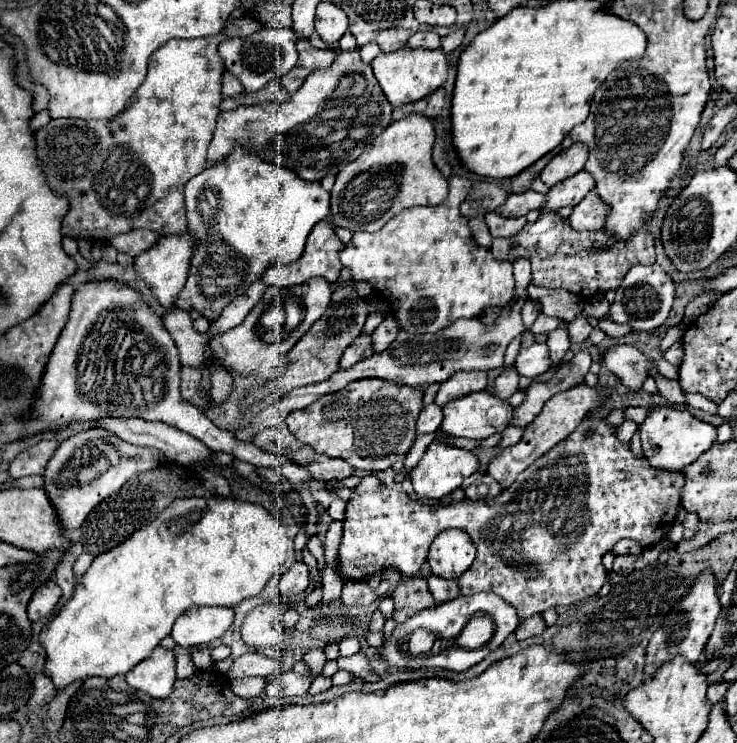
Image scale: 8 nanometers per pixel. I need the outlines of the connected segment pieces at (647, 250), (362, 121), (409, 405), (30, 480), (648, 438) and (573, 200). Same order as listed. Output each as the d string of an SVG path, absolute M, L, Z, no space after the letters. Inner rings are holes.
M543 212L535 222L535 230L523 228L519 234L509 238L493 238L491 252L497 260L513 262L517 258L527 258L533 266L533 284L545 288L563 288L577 296L603 294L607 290L619 288L623 276L635 264L653 264L655 246L653 236L647 228L637 230L629 240L617 242L609 238L603 230L597 232L577 232L569 226L565 218L559 218L555 212ZM609 246L609 250L595 252L595 248Z
M341 50L333 66L309 74L287 102L221 110L207 152L207 166L221 162L239 140L253 146L263 160L289 168L303 180L321 180L359 158L365 146L389 126L391 110L393 106L377 84L371 66L363 64L359 50Z
M357 380L339 390L337 394L325 394L309 408L293 410L287 416L289 432L311 446L319 454L329 458L343 458L353 468L361 470L387 470L397 460L405 458L415 440L415 420L419 416L423 392L387 382L387 380Z
M23 476L13 480L15 488L41 488L43 486L43 476Z
M651 406L647 418L637 428L643 444L645 458L653 468L679 472L691 462L695 462L703 452L707 452L717 438L717 428L713 424L701 422L687 410L675 410L671 406Z
M581 170L569 180L563 180L549 190L543 210L557 210L561 206L577 206L589 192L595 192L593 174L589 174L587 170Z

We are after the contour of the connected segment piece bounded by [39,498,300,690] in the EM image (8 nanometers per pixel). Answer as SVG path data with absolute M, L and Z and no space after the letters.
M179 498L177 502L171 502L169 508L165 508L161 512L161 518L157 518L157 522L151 522L149 526L143 526L143 530L137 530L137 534L131 534L131 538L127 538L125 542L121 542L121 546L115 546L113 550L99 554L93 564L89 566L89 570L81 576L81 580L75 586L75 592L71 596L71 600L61 608L61 612L43 628L41 632L41 644L45 646L47 652L47 662L45 662L45 674L49 674L53 678L53 684L61 690L65 686L69 686L73 680L85 680L89 676L103 676L103 678L111 678L117 674L125 674L129 672L135 664L139 664L141 660L149 658L153 648L171 634L171 628L175 624L175 620L189 610L191 606L237 606L241 600L257 596L263 586L267 584L267 580L273 574L283 574L295 562L294 539L299 532L300 527L292 520L290 523L277 520L273 514L269 514L263 506L253 504L253 502L245 502L245 500L237 500L237 498Z

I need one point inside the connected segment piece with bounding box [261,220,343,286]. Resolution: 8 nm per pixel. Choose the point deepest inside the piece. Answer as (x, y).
(320, 258)

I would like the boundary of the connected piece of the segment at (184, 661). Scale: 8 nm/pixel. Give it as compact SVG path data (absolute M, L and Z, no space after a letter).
M183 654L183 656L177 656L177 678L183 680L183 678L189 678L193 676L195 668L193 668L193 662L189 658L189 654Z

